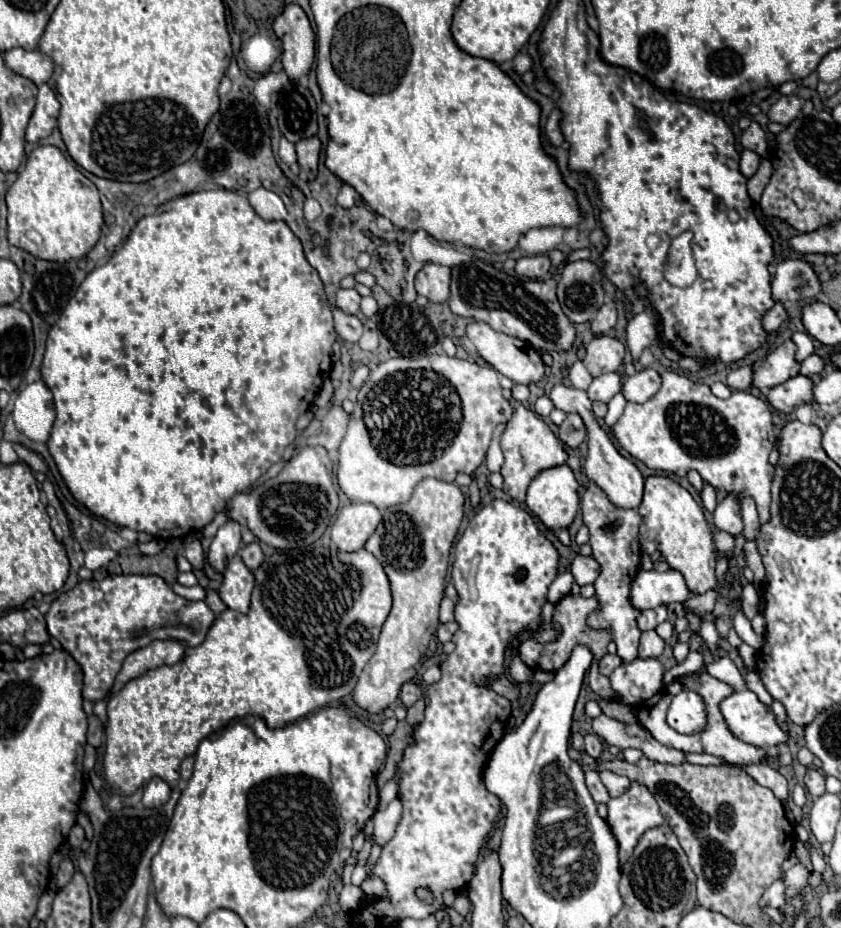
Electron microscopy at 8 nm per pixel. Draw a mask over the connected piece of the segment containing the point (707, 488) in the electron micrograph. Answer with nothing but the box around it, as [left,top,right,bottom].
[701,482,717,512]

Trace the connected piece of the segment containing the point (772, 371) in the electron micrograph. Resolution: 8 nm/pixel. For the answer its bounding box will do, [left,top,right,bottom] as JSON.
[753,340,799,390]

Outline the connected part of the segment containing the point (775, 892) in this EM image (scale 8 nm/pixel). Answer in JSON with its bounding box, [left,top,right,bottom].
[761,878,785,910]

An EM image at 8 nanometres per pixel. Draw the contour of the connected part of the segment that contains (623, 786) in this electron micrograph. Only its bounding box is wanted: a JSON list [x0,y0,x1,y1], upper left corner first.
[601,770,631,798]

